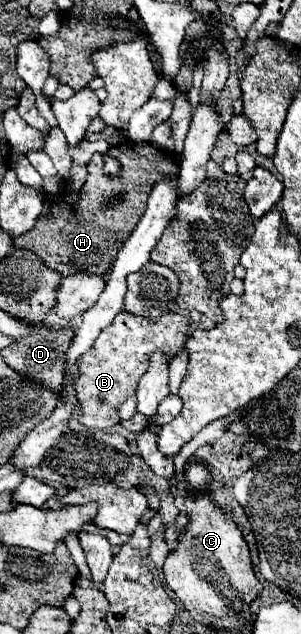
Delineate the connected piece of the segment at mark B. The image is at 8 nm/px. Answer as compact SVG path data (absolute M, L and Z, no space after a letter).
M126 310L116 314L114 322L102 330L94 346L78 360L78 380L74 386L78 408L82 412L78 420L88 428L98 430L118 424L118 406L124 402L124 398L136 394L138 380L148 370L150 354L160 350L168 356L168 360L172 360L184 350L188 330L190 320L180 314L162 314L158 320L146 320L144 316L130 314Z

